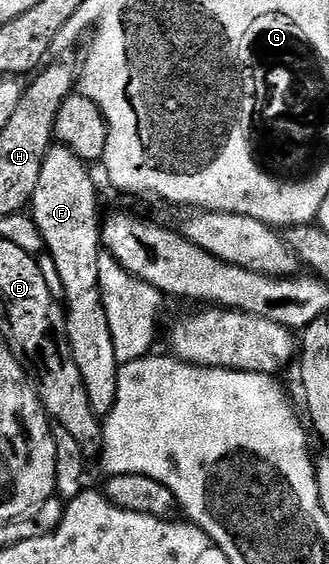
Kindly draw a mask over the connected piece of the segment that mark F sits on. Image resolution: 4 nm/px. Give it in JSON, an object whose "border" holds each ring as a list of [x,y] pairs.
{"border":[[[53,144],[48,147],[38,188],[30,203],[30,217],[44,238],[44,250],[56,265],[60,286],[64,289],[62,305],[68,320],[68,343],[74,364],[82,372],[90,408],[103,420],[114,408],[118,396],[118,372],[121,364],[114,354],[114,339],[110,332],[106,309],[99,288],[99,256],[102,253],[102,213],[96,182],[89,163],[81,160],[70,147]]]}

